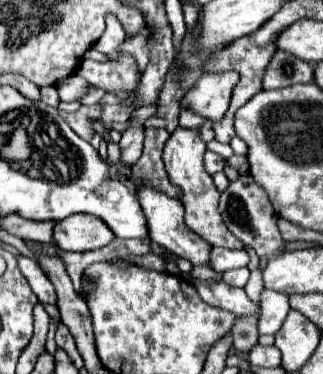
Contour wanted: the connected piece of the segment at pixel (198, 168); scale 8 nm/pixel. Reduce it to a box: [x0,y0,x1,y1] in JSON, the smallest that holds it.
[162,126,244,248]

